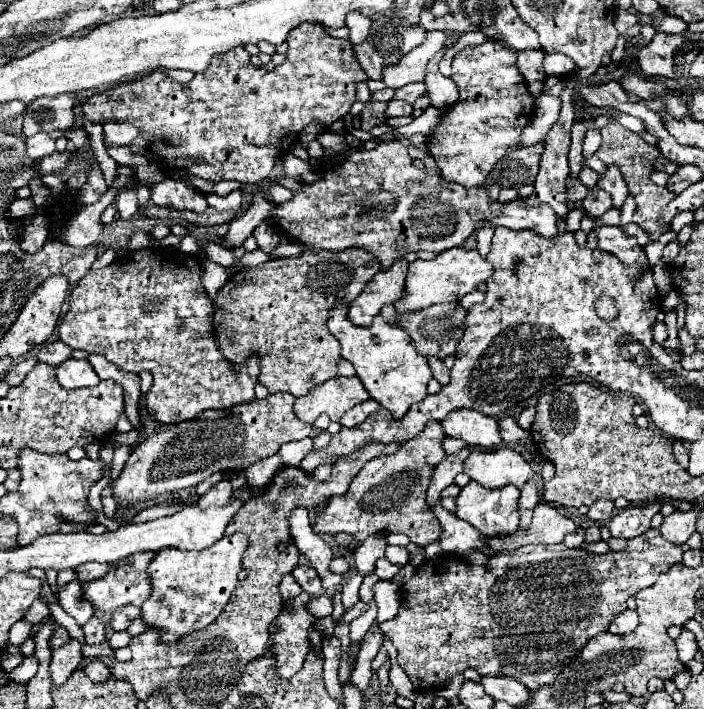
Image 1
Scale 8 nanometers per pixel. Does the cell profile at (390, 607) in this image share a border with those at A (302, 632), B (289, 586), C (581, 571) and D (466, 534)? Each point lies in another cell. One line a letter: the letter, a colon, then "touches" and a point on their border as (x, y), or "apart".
A: apart
B: apart
C: touches (399, 607)
D: apart

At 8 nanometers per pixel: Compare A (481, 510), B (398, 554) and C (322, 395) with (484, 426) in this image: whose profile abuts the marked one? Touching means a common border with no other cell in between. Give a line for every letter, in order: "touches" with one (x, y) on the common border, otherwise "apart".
A: apart
B: apart
C: apart

